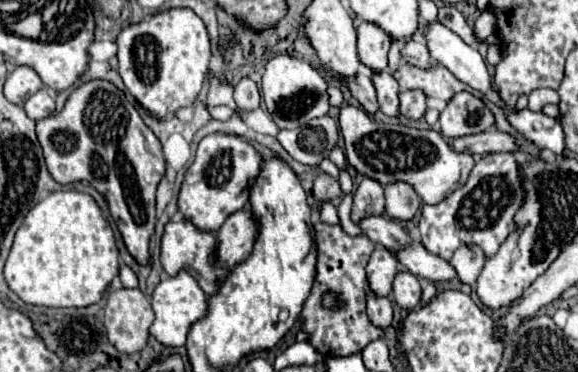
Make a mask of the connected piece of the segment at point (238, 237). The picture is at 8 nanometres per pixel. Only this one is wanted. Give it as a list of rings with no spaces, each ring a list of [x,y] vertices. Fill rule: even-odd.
[[[243,208],[229,216],[221,230],[217,232],[219,248],[217,248],[217,260],[223,268],[229,266],[235,268],[237,264],[245,262],[249,258],[249,252],[253,250],[253,244],[257,240],[257,232],[261,230],[257,216],[251,208]]]

